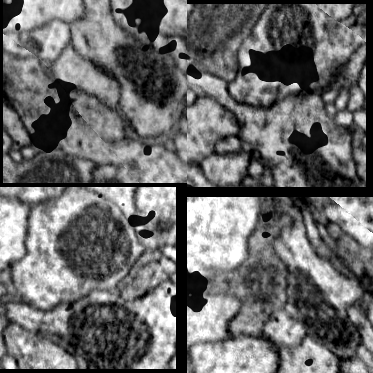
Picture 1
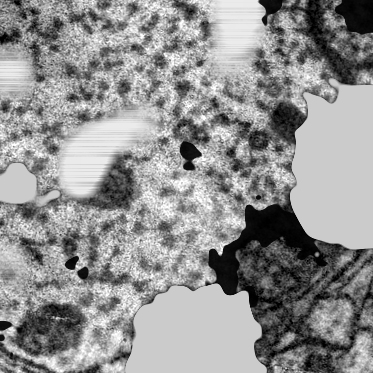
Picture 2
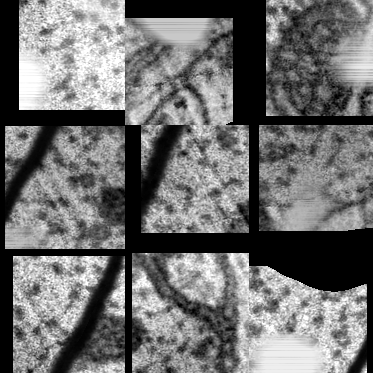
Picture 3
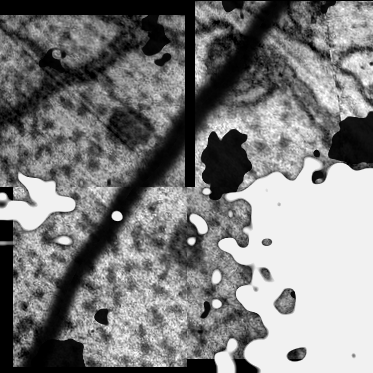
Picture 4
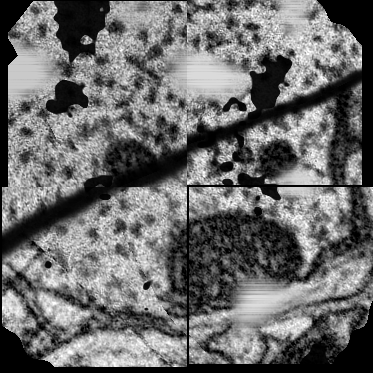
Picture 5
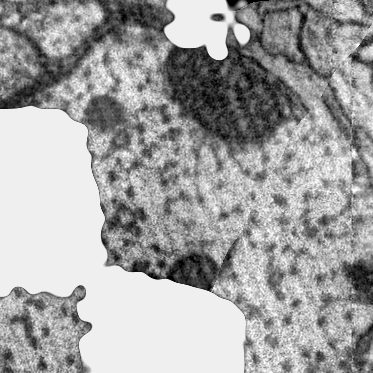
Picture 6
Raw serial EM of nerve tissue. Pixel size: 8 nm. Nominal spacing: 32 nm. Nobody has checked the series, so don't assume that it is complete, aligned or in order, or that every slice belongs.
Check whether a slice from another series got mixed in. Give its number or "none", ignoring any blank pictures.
1

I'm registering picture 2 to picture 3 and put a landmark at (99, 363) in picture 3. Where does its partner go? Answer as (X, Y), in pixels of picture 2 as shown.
(91, 204)

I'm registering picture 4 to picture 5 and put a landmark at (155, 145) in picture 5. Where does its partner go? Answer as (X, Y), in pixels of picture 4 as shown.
(161, 242)

